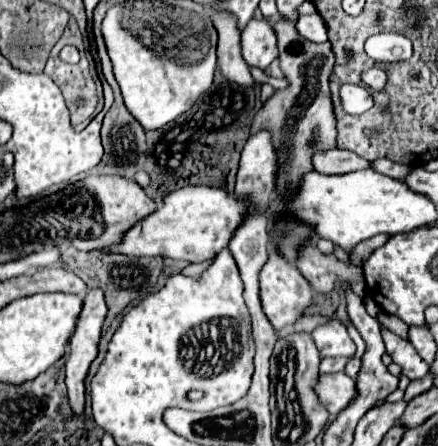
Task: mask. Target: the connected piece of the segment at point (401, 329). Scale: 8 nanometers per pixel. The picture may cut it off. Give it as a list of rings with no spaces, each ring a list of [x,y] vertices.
[[[380,311],[377,315],[377,320],[381,326],[386,327],[387,329],[391,330],[401,338],[409,340],[408,339],[409,327],[398,317],[392,314],[385,313],[384,311]]]

